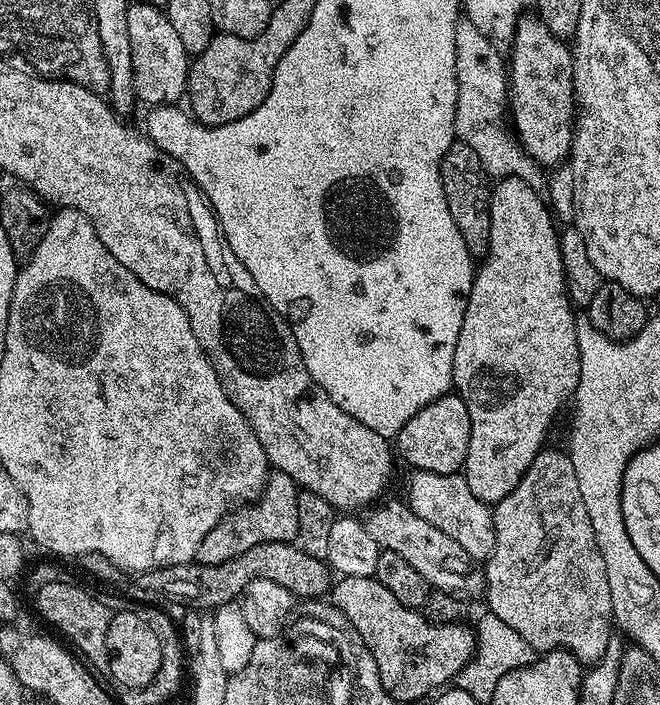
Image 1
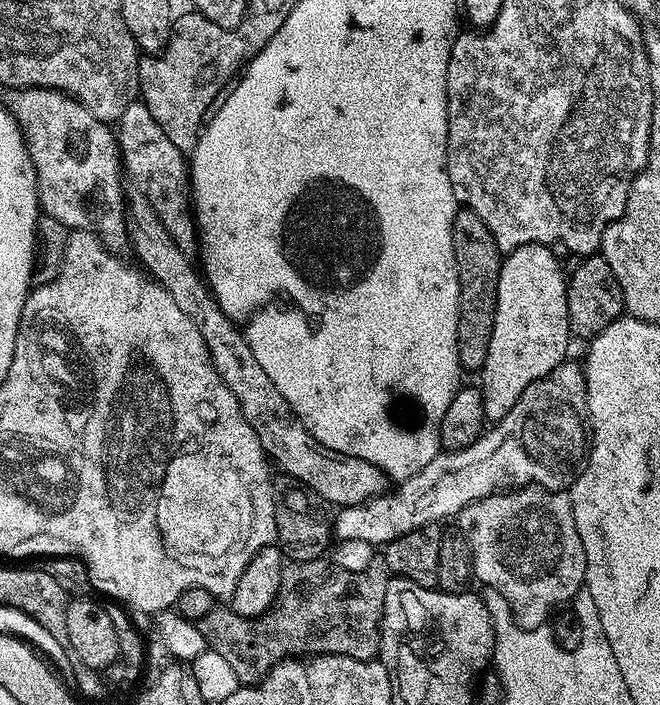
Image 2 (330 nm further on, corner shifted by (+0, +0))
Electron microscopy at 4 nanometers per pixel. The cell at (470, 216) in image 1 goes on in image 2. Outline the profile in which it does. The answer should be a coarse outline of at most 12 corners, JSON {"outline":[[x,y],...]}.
{"outline":[[461,207],[458,362],[479,373],[490,354],[502,253],[486,222]]}

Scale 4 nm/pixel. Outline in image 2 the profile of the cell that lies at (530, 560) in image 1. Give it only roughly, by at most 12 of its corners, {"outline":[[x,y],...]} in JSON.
{"outline":[[520,486],[458,517],[472,570],[519,621],[575,601],[567,491]]}

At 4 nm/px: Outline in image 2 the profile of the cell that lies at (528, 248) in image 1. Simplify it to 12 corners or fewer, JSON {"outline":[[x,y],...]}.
{"outline":[[547,244],[500,265],[484,415],[565,363],[568,281]]}

